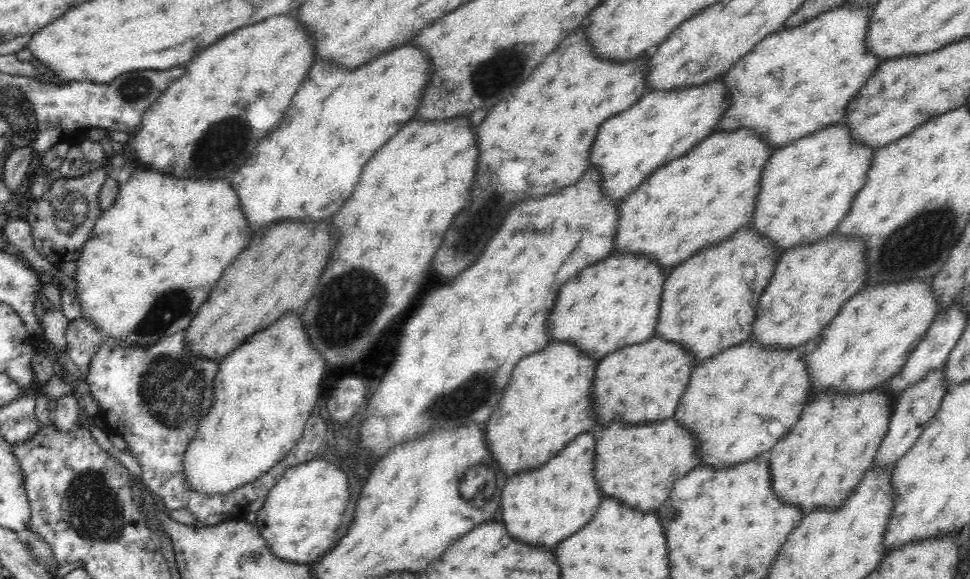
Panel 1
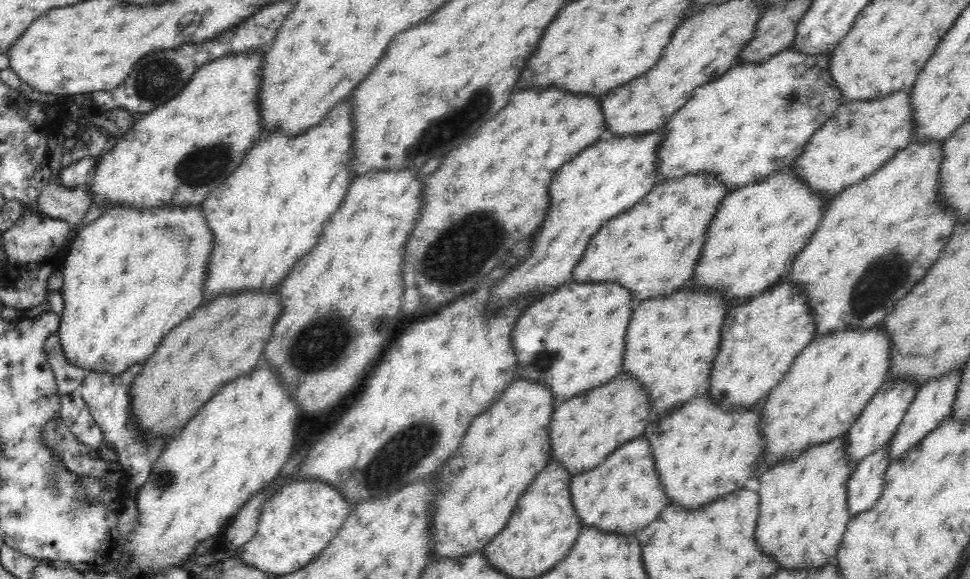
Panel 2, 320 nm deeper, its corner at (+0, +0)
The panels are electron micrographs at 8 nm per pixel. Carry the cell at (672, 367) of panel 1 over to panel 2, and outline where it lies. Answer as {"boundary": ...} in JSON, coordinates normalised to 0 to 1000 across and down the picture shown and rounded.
{"boundary":[[[638,646],[632,658],[586,694],[570,703],[565,741],[565,794],[577,801],[588,826],[614,808],[639,769],[660,755],[668,729],[668,689],[665,675],[647,646]]]}

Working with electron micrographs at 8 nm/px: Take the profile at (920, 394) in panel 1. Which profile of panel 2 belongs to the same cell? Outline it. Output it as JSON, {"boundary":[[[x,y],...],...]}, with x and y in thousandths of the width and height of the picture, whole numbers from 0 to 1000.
{"boundary":[[[913,767],[906,779],[896,784],[881,801],[872,832],[874,889],[881,893],[903,870],[911,841],[911,822],[916,800]]]}

